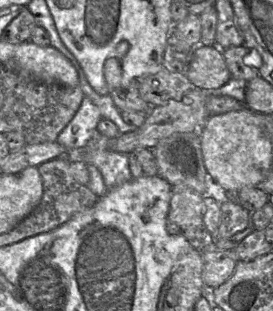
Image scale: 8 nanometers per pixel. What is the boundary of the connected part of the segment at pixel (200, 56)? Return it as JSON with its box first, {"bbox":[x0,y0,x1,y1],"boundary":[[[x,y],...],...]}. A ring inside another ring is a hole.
{"bbox":[186,44,232,90],"boundary":[[[201,44],[194,49],[186,76],[203,90],[217,90],[232,78],[222,50],[216,45]]]}

